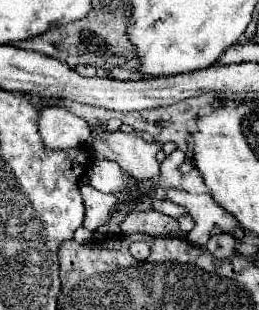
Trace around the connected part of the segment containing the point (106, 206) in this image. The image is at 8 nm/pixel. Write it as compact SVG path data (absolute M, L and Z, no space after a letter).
M83 184L81 186L81 196L83 196L83 204L85 204L85 222L83 226L91 232L95 232L97 228L101 228L107 218L109 212L115 208L115 194L105 194L95 190L91 184Z

